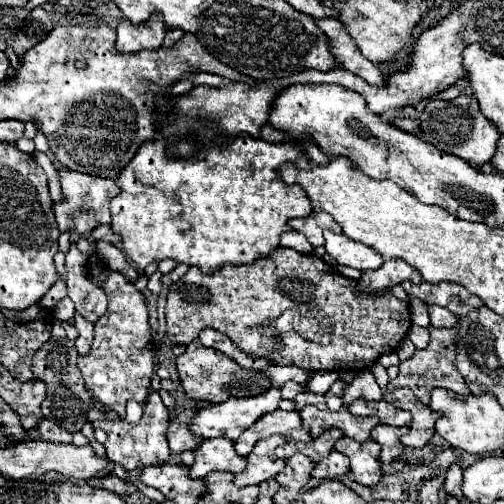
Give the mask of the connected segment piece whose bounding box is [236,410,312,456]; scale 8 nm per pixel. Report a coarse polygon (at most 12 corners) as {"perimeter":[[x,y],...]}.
{"perimeter":[[274,410],[256,420],[236,440],[248,456],[258,440],[280,434],[312,440],[298,412]]}

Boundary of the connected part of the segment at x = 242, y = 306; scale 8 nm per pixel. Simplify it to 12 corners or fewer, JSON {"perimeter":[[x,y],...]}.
{"perimeter":[[290,248],[168,288],[166,334],[202,328],[278,366],[368,370],[408,302]]}

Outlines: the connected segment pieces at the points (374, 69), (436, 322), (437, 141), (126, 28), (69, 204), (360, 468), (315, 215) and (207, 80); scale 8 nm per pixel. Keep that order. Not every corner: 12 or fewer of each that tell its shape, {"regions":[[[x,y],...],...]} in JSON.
{"regions":[[[340,20],[318,22],[338,64],[372,86],[384,72],[360,54]],[[428,306],[432,326],[452,328],[456,316],[440,306]],[[474,96],[434,98],[422,138],[472,166],[494,156],[496,126]],[[160,16],[116,28],[116,48],[126,54],[158,50],[166,36]],[[60,170],[64,200],[54,204],[60,232],[88,234],[110,222],[122,192],[110,178]],[[344,436],[334,448],[350,458],[358,484],[374,488],[382,478],[380,446]],[[322,210],[308,218],[292,218],[292,230],[302,232],[312,246],[324,244],[324,228],[342,232]],[[195,74],[190,80],[194,87],[220,88],[224,80],[214,74]]]}

